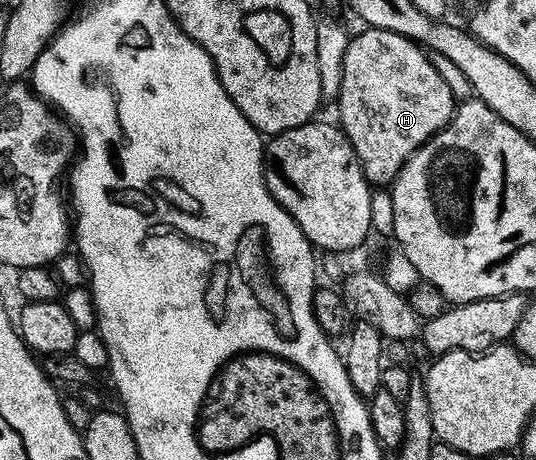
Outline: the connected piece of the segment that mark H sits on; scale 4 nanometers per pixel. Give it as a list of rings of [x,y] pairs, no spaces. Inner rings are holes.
[[[364,27],[362,31],[352,40],[350,37],[343,49],[343,73],[337,97],[337,124],[349,138],[367,181],[375,186],[387,186],[403,169],[407,159],[429,137],[450,124],[457,101],[445,79],[441,78],[441,74],[434,68],[430,55],[415,41],[401,34],[393,34],[393,30]]]

